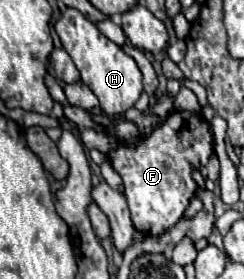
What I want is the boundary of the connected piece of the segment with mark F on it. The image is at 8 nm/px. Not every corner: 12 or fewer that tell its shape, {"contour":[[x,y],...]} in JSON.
{"contour":[[174,111],[108,155],[134,227],[184,217],[214,153],[206,119]]}

